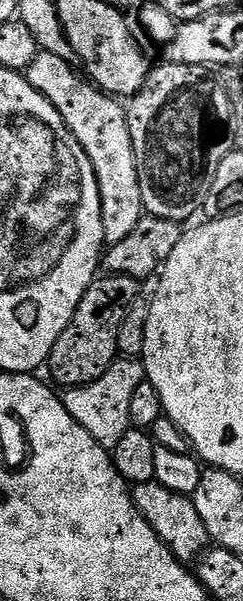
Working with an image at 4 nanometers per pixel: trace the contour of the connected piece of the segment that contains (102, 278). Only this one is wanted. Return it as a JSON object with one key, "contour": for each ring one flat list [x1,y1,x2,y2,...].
{"contour":[[116,273,96,276,94,283,85,291,69,327,61,331,61,339,57,339,51,352,50,380,56,386,72,389,78,385,88,385,109,371,109,367,120,356,119,332,123,321,133,303,140,300,139,285,136,278]]}

